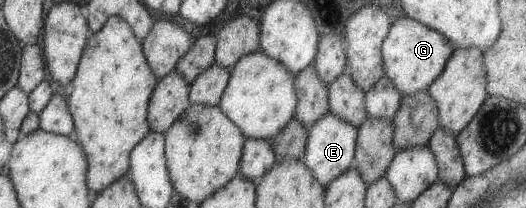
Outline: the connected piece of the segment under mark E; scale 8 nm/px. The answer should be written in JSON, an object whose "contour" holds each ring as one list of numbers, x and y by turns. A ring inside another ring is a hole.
{"contour":[[329,111,314,127,308,130,303,164,311,171,314,179,324,188,354,166,358,130,351,123]]}

